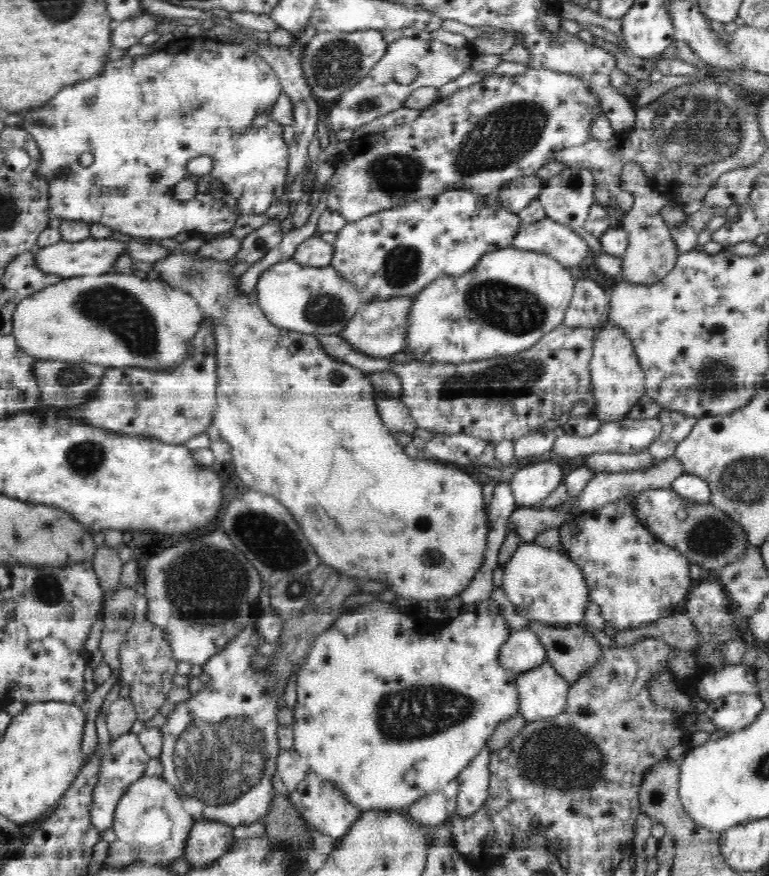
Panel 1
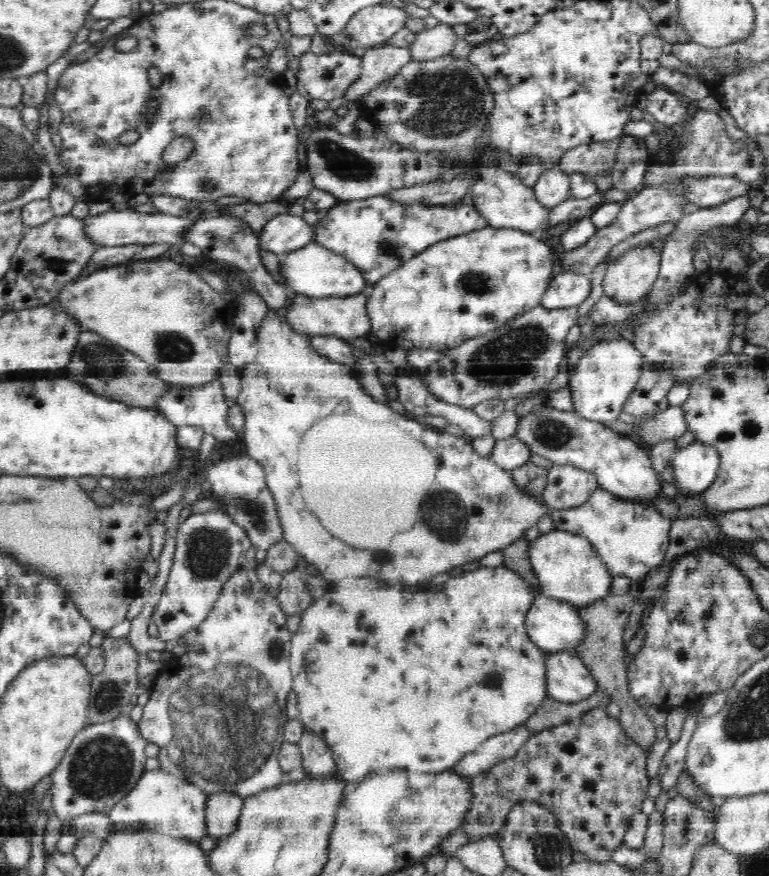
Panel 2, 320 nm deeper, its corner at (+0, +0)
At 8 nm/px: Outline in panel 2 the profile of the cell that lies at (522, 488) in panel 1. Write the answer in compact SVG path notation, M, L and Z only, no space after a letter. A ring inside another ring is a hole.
M515 435L507 439L496 439L492 448L491 460L503 470L512 472L522 464L530 463L532 451L524 441L518 440Z

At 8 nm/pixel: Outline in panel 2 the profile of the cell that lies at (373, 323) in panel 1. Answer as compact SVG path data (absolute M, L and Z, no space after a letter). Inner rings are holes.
M365 289L347 297L322 297L313 299L312 297L304 298L304 295L293 295L289 300L289 305L284 310L276 310L283 313L288 324L298 333L306 335L334 335L346 341L362 337L367 334L371 335L371 320L367 315L367 300L370 296L371 289Z

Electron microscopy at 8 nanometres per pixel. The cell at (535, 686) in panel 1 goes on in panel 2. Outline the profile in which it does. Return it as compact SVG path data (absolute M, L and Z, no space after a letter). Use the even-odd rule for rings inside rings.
M576 652L550 653L546 658L548 697L561 703L577 703L596 692L596 679Z

